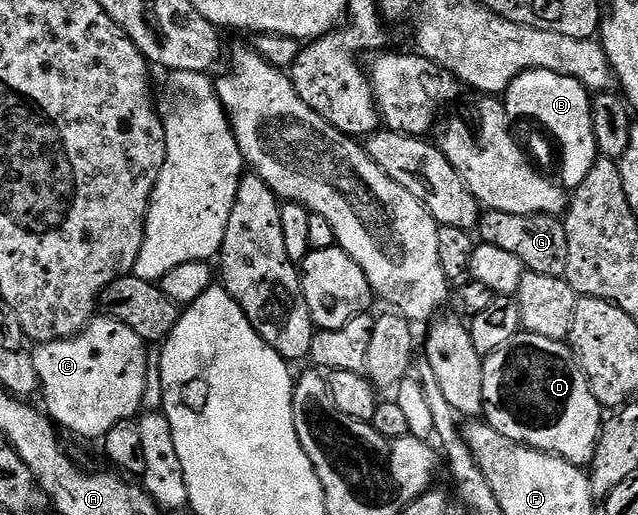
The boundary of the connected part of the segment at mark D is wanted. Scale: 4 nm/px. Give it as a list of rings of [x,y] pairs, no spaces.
[[[521,332],[513,336],[505,348],[497,348],[497,352],[483,358],[482,417],[490,426],[497,428],[497,432],[509,436],[509,440],[543,450],[546,454],[556,454],[569,464],[587,468],[591,465],[595,446],[603,433],[605,410],[600,406],[597,396],[593,396],[589,380],[566,341],[558,342],[549,340],[549,336]]]

